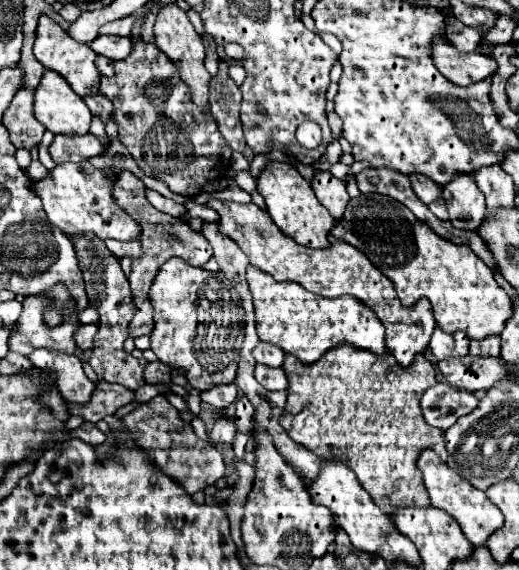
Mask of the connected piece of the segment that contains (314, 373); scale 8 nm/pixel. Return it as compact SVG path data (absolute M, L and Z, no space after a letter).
M340 345L338 349L330 349L322 361L314 365L298 365L294 357L286 355L282 369L288 377L288 399L284 413L280 417L280 425L290 435L290 439L308 451L316 453L322 461L342 461L348 465L372 501L386 515L394 515L394 507L428 507L430 499L422 481L422 473L416 467L416 461L424 449L432 449L442 461L446 461L448 453L442 441L440 429L434 429L422 421L420 397L422 393L438 383L436 371L430 361L422 355L404 369L394 357L388 353L384 357L374 357L374 353L366 353L362 349L350 349L350 345Z

